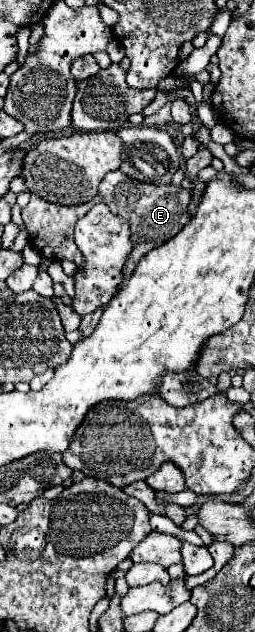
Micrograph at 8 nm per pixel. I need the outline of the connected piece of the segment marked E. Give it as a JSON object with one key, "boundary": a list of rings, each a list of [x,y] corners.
{"boundary":[[[111,171],[107,177],[103,177],[95,201],[103,201],[111,209],[113,215],[127,219],[131,225],[133,251],[129,253],[129,257],[125,261],[123,279],[117,287],[119,291],[121,291],[121,287],[125,287],[125,283],[133,275],[139,259],[147,251],[163,245],[167,239],[171,239],[185,227],[185,223],[189,221],[189,211],[187,211],[189,199],[191,199],[191,191],[187,191],[183,187],[175,187],[175,185],[157,187],[157,185],[149,185],[149,183],[137,183],[137,179],[131,179],[131,177],[123,175],[121,171]]]}

